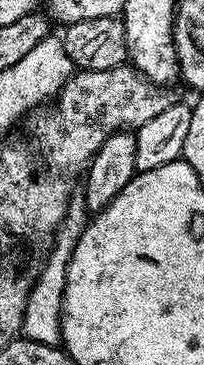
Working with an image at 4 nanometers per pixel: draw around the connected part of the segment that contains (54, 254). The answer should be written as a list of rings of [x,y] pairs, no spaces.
[[[72,196],[58,231],[55,232],[55,243],[47,255],[47,261],[39,273],[39,278],[31,289],[27,300],[27,310],[23,316],[22,336],[29,341],[58,346],[61,341],[61,315],[63,314],[63,292],[65,291],[65,275],[69,271],[69,259],[77,247],[77,239],[83,233],[83,226],[89,220],[89,210],[82,196]]]

